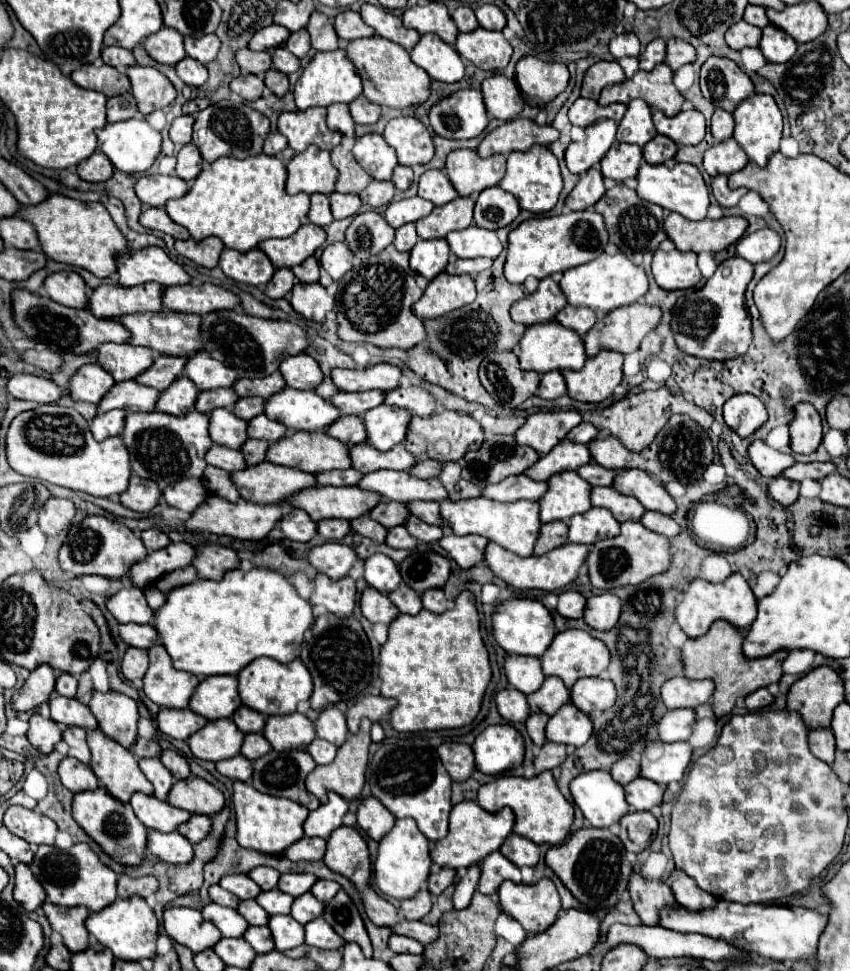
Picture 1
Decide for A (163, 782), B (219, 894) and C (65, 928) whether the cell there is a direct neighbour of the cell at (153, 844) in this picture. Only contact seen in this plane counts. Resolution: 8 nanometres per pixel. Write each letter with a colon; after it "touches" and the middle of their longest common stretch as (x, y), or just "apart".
A: apart
B: apart
C: apart

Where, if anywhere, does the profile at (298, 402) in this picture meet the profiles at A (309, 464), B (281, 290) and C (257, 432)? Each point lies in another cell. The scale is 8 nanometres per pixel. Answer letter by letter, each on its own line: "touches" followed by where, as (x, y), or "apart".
A: touches (306, 431)
B: apart
C: touches (276, 420)

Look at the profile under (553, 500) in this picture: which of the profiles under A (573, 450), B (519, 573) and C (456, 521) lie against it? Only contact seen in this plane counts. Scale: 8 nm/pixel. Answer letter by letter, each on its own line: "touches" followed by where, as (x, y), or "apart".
A: touches (560, 472)
B: apart
C: touches (538, 512)

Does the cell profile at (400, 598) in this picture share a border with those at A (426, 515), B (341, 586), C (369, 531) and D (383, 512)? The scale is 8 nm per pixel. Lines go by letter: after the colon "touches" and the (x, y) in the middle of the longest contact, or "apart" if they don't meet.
A: apart
B: apart
C: apart
D: apart

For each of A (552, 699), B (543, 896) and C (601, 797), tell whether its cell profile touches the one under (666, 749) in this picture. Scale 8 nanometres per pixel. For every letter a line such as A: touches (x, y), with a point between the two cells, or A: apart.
A: apart
B: apart
C: apart

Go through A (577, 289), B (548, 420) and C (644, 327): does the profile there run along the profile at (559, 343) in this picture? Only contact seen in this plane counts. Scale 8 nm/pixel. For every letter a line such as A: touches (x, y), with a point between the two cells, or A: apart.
A: apart
B: apart
C: touches (584, 347)

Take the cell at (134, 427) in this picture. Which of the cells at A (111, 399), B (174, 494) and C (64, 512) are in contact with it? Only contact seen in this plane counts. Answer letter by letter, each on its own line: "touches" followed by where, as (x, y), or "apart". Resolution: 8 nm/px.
A: touches (140, 411)
B: touches (180, 480)
C: apart

